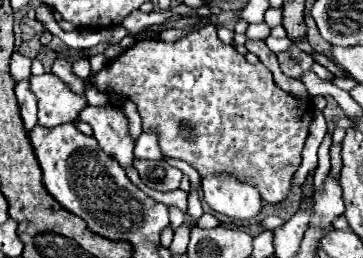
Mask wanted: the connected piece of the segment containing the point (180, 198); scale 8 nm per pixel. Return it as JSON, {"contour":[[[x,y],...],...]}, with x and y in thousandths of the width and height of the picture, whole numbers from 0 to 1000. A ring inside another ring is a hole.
{"contour":[[[391,729],[402,752],[413,752],[424,775],[435,775],[435,783],[446,783],[446,791],[457,791],[457,798],[485,798],[485,806],[496,806],[501,822],[512,822],[512,744],[501,744],[501,736],[474,736],[474,744],[457,744],[457,752],[441,752],[441,744],[430,744],[430,736],[413,736],[413,729]]]}

